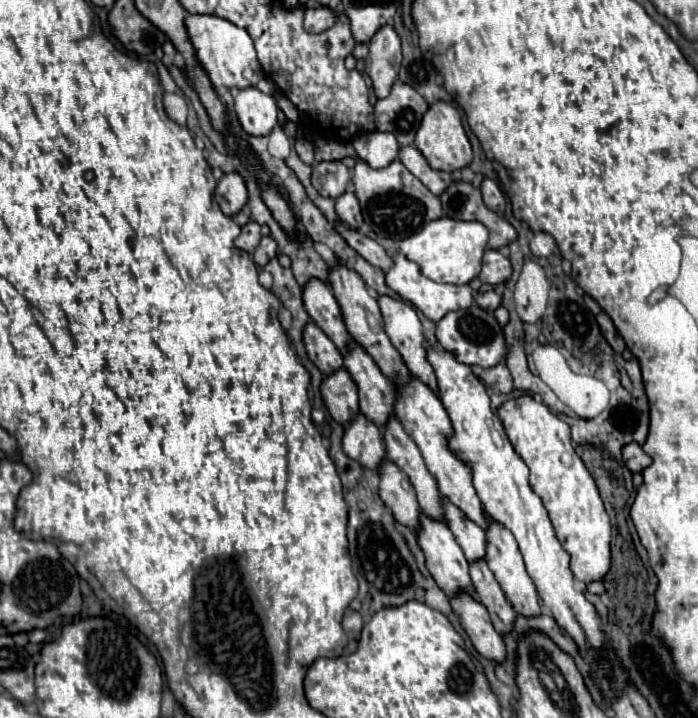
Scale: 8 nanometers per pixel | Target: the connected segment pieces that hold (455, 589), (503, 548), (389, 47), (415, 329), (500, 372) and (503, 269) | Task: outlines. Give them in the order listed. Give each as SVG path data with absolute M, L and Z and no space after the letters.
M421 516L421 530L419 530L419 534L417 534L417 540L419 540L421 550L425 552L427 568L429 568L429 572L431 572L431 576L435 578L437 586L439 586L449 598L453 598L453 596L457 596L457 594L461 594L461 592L471 594L473 598L477 596L477 594L475 594L475 588L473 588L473 584L471 584L471 576L469 576L469 562L465 560L465 554L463 554L461 546L457 544L455 536L451 534L451 530L449 530L445 524L435 522L435 520L427 518L427 516Z
M489 518L489 528L487 528L487 554L485 554L485 562L487 566L491 568L491 572L495 574L495 580L499 582L499 586L503 588L505 596L509 598L513 610L521 616L539 616L541 614L541 606L539 606L539 596L537 596L537 588L531 580L531 576L527 574L525 570L525 564L523 564L523 558L521 558L521 552L517 548L517 542L513 538L513 534L503 528L501 524L493 522Z
M391 24L377 30L377 36L369 42L369 54L365 58L365 72L369 74L377 98L385 98L397 78L401 66L401 38Z
M379 296L379 308L381 308L381 314L383 314L383 322L385 322L385 332L391 340L391 344L399 350L399 354L403 356L407 368L411 370L413 376L417 376L423 384L429 384L431 392L435 396L439 396L437 392L437 376L433 372L433 366L429 364L429 360L425 360L425 336L423 336L423 326L421 326L421 320L417 316L417 312L405 304L403 300L393 300L389 296Z
M499 362L499 364L493 366L493 368L481 370L479 378L481 378L487 386L491 386L493 390L499 390L499 392L511 392L511 388L513 388L513 378L511 378L511 374L509 374L509 368L507 368L503 362Z
M487 248L483 254L483 270L479 278L487 284L503 284L511 276L509 258L505 258L499 250Z

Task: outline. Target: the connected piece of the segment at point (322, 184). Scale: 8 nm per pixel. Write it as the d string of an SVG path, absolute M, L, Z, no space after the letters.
M319 162L313 168L313 186L321 196L339 198L347 192L351 182L349 170L343 166L343 162Z

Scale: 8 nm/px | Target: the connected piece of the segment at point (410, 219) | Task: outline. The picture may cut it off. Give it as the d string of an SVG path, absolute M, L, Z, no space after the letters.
M355 158L355 170L353 170L353 184L355 184L355 196L361 202L361 210L365 216L365 222L373 226L375 232L381 232L383 236L389 236L393 240L403 240L421 230L427 222L437 220L443 216L439 198L429 192L399 160L393 160L385 168L371 168L361 160Z

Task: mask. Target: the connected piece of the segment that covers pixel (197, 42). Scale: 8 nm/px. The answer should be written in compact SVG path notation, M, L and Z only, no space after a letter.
M199 14L187 16L185 26L195 46L195 56L201 62L201 66L209 72L209 78L215 88L233 88L233 86L249 88L249 86L257 86L257 82L263 78L263 70L247 30L237 28L235 24L219 16L199 16Z

